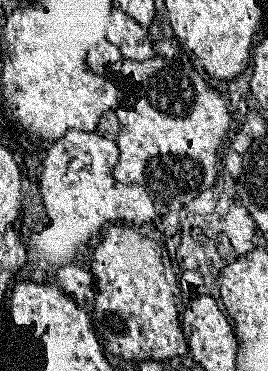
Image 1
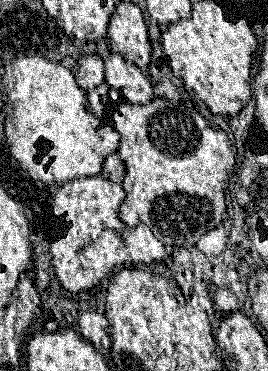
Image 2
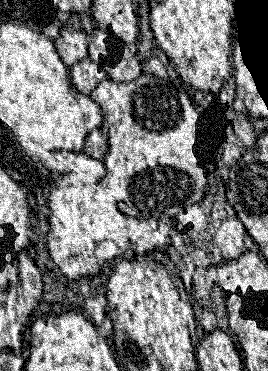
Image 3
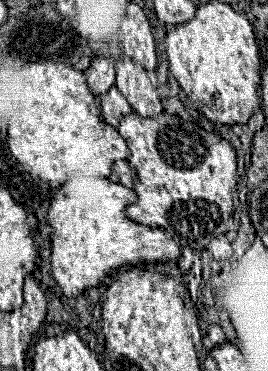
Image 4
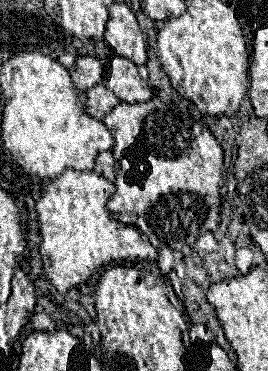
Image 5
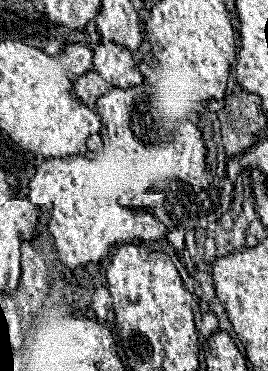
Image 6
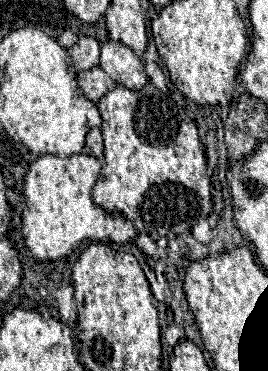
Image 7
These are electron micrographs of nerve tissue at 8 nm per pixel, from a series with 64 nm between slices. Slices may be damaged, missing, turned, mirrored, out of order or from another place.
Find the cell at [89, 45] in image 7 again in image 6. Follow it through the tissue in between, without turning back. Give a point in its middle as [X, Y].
[77, 59]

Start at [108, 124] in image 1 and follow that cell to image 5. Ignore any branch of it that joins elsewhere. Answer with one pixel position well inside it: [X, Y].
[105, 161]

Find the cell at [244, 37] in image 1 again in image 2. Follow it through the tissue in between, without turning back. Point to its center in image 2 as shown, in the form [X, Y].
[211, 53]

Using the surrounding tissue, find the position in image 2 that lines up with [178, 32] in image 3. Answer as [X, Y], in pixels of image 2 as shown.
[190, 56]

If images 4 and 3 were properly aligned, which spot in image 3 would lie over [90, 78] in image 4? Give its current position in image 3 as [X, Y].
[60, 48]

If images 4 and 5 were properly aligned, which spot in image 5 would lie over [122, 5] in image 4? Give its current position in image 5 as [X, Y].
[109, 4]

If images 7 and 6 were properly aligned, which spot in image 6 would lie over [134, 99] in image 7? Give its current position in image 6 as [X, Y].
[130, 101]

